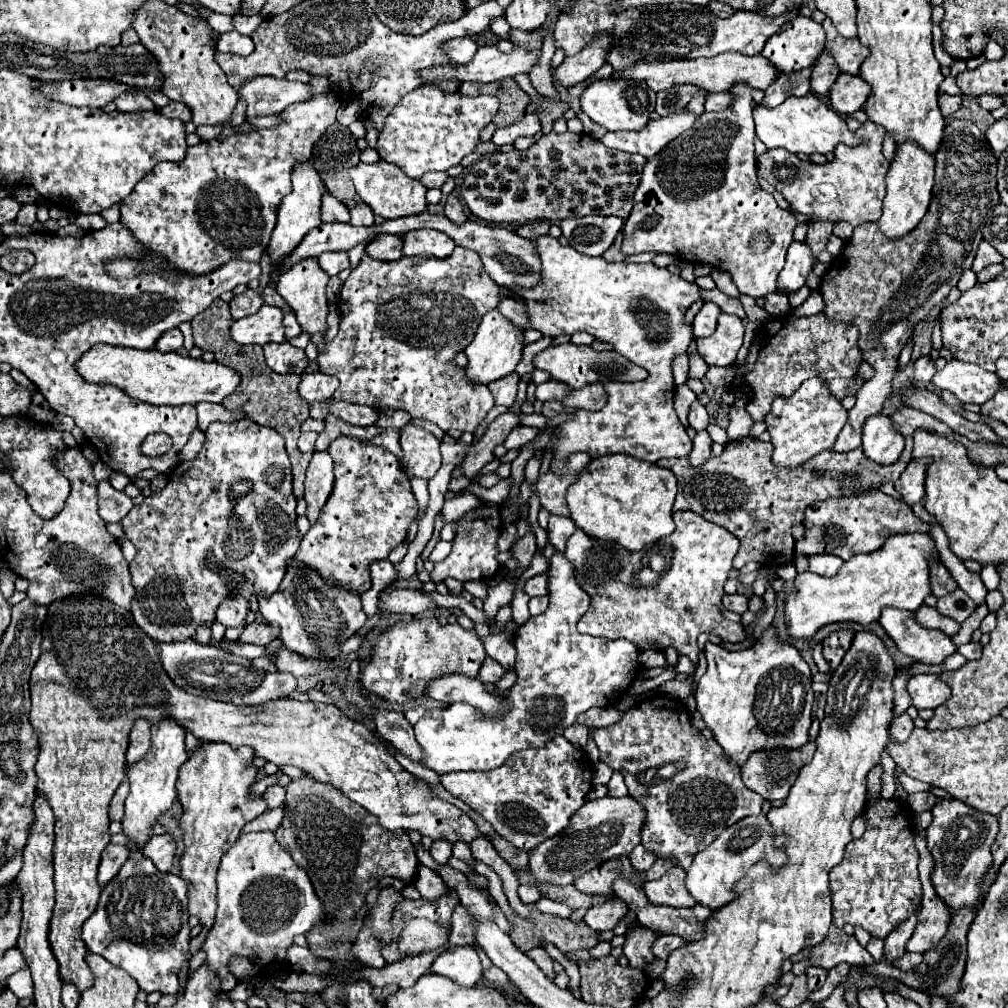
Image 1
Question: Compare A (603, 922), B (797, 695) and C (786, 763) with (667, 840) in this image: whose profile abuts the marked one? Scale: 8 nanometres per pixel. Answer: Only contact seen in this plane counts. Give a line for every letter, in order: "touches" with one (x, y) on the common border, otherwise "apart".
A: apart
B: touches (723, 754)
C: touches (747, 787)

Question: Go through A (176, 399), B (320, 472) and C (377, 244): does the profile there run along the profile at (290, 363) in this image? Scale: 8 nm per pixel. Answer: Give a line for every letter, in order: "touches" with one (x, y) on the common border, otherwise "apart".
A: apart
B: apart
C: apart

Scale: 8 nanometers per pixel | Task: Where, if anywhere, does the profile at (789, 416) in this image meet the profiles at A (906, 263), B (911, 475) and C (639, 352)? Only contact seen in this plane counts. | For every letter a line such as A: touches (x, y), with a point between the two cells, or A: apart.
A: touches (840, 429)
B: apart
C: apart

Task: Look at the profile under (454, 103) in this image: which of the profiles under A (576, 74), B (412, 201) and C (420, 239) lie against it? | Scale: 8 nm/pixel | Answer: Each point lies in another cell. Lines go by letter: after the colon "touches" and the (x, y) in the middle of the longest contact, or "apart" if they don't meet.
A: apart
B: touches (400, 168)
C: apart

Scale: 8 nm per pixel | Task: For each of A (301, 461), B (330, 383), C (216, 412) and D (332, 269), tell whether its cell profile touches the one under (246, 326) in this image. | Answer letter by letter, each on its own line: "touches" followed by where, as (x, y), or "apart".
A: touches (238, 341)
B: apart
C: apart
D: apart

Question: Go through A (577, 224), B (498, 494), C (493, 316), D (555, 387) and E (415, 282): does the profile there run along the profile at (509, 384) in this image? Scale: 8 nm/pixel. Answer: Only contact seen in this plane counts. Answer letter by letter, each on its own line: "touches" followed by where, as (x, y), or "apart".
A: apart
B: apart
C: touches (500, 377)
D: apart
E: touches (491, 393)

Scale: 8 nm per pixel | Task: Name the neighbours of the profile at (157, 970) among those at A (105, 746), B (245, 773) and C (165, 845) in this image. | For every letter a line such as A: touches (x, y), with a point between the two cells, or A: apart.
A: touches (89, 916)
B: touches (187, 894)
C: touches (153, 863)

